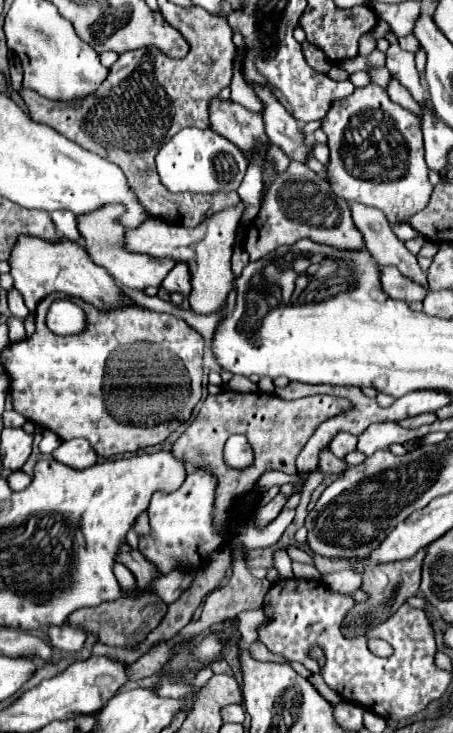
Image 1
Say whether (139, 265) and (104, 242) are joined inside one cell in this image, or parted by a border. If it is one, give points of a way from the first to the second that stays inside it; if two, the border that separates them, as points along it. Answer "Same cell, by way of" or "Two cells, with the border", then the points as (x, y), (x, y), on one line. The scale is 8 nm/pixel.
Same cell, by way of (137, 265)

